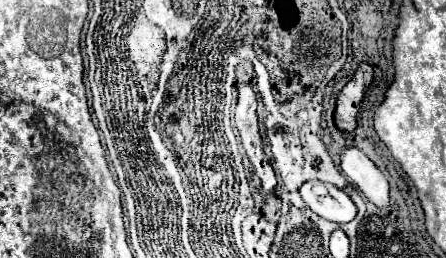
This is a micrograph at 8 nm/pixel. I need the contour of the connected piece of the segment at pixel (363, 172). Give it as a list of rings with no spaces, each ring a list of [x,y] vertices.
[[[347,146],[339,154],[339,168],[375,206],[389,206],[389,182],[383,172],[355,146]]]

